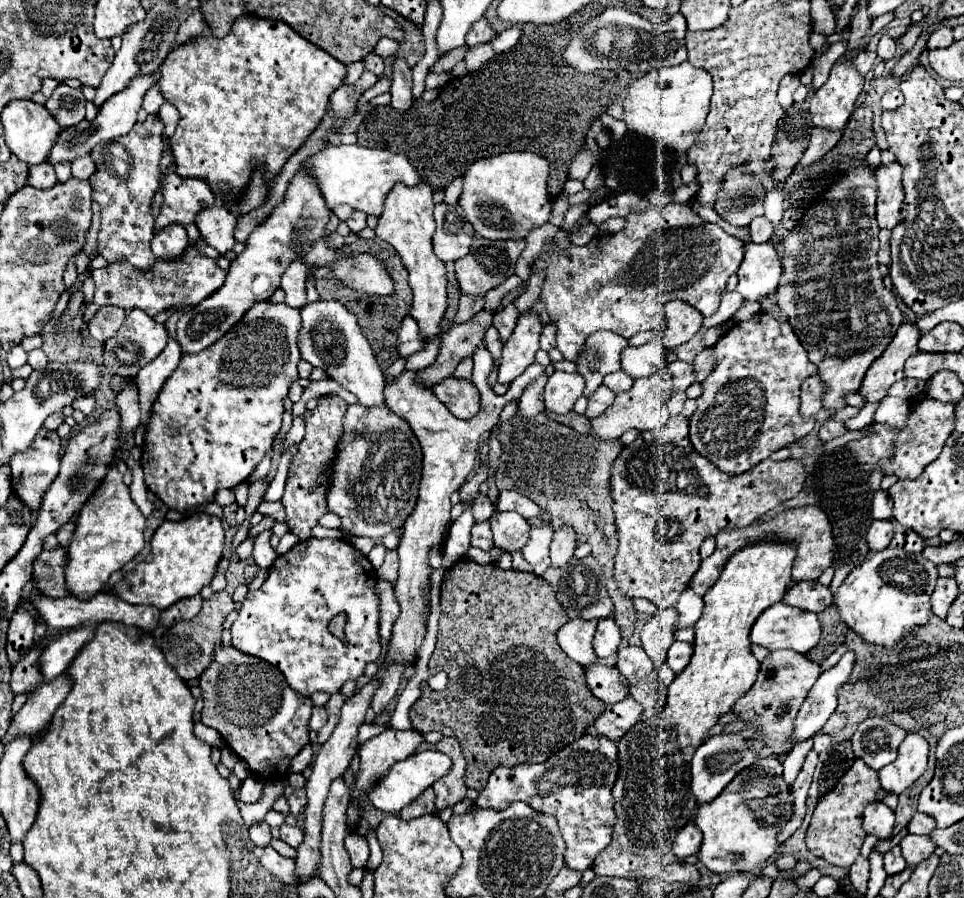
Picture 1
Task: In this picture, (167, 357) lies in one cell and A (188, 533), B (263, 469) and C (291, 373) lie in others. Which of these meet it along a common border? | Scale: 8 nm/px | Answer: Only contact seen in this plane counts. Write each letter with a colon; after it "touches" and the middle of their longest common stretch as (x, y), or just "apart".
A: apart
B: apart
C: touches (156, 398)

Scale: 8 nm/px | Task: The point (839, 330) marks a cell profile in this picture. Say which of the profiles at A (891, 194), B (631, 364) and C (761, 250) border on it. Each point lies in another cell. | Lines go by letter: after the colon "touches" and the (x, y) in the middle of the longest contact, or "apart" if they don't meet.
A: touches (876, 200)
B: apart
C: touches (780, 277)

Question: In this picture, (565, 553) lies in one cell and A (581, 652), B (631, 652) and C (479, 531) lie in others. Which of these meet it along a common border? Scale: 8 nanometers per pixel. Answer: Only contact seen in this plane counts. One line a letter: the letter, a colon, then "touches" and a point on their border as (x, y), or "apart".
A: apart
B: apart
C: apart

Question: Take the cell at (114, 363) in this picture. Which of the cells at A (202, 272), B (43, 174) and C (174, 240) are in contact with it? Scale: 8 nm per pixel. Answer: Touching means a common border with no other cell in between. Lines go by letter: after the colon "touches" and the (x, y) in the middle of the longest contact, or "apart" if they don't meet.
A: touches (141, 309)
B: apart
C: apart

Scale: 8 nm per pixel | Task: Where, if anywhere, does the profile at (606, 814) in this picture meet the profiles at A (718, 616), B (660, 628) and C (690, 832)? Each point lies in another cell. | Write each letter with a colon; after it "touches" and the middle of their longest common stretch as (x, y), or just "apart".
A: touches (613, 804)
B: apart
C: apart

